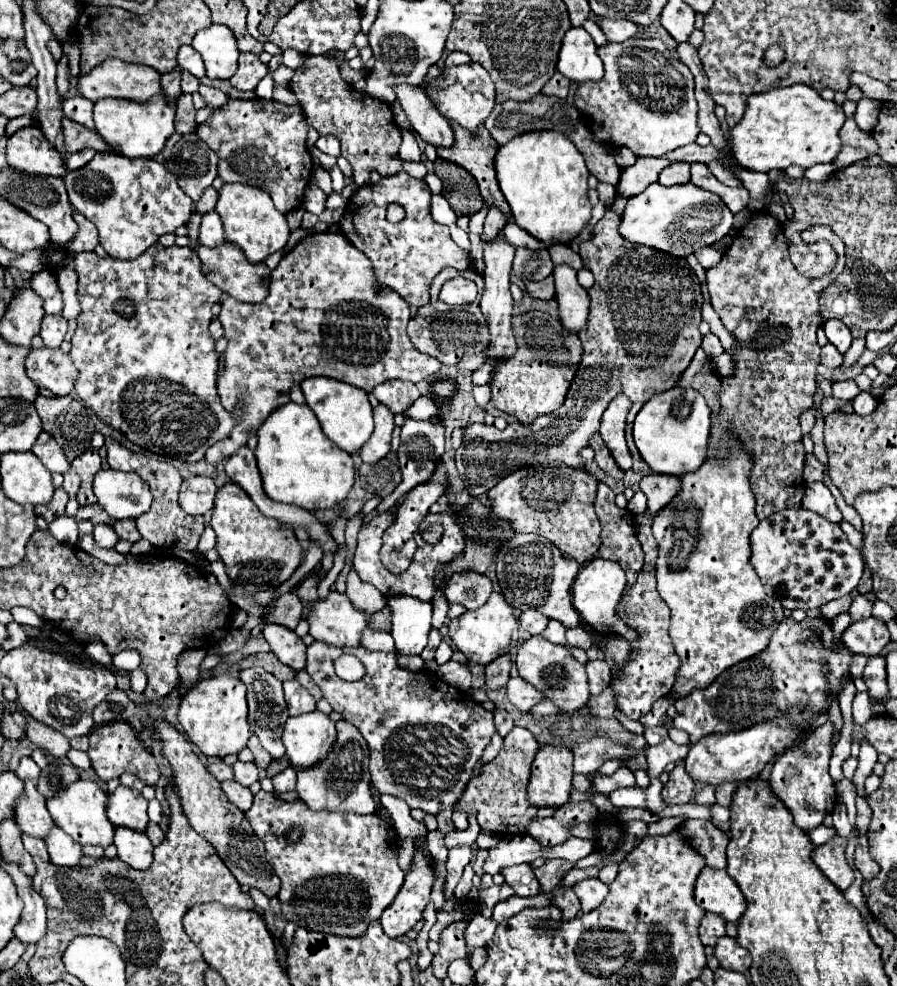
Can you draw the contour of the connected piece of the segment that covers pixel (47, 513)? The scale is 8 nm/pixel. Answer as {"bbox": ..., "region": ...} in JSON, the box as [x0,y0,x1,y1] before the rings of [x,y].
{"bbox":[35,489,69,517],"region":[[[55,489],[53,499],[45,505],[37,505],[35,511],[39,513],[39,517],[59,517],[61,513],[65,513],[67,501],[69,501],[69,495],[65,493],[65,489]]]}

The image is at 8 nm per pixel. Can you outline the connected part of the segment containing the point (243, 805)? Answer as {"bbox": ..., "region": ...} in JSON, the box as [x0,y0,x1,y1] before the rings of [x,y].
{"bbox":[221,781,253,811],"region":[[[223,781],[221,789],[223,789],[223,793],[227,795],[227,799],[235,807],[239,807],[241,811],[249,811],[249,807],[253,803],[253,795],[251,795],[251,791],[247,787],[239,785],[237,781]]]}

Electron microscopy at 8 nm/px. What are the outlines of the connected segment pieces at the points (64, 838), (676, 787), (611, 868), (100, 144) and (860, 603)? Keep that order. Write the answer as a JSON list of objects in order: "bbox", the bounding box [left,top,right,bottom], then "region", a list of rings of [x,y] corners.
[{"bbox":[45,827,83,867],"region":[[[53,827],[49,831],[49,835],[45,837],[45,845],[47,845],[51,861],[57,865],[75,867],[83,855],[81,845],[77,841],[69,839],[69,835],[65,835],[65,831],[61,831],[59,827]]]},{"bbox":[661,761,695,805],"region":[[[677,761],[677,767],[669,773],[669,781],[661,789],[661,797],[667,805],[683,805],[689,803],[693,797],[695,783],[685,771],[685,763]]]},{"bbox":[599,863,617,885],"region":[[[609,863],[605,865],[601,871],[599,871],[599,879],[605,883],[605,885],[611,885],[617,877],[617,863]]]},{"bbox":[63,119,113,153],"region":[[[63,119],[63,135],[65,135],[65,149],[67,153],[75,153],[81,149],[95,149],[99,153],[105,151],[113,151],[113,147],[109,147],[95,131],[71,121],[71,119]]]},{"bbox":[849,595,873,621],"region":[[[857,595],[855,601],[853,601],[853,605],[851,605],[851,609],[849,609],[849,615],[851,615],[853,621],[867,619],[867,617],[871,617],[871,607],[873,605],[863,595]]]}]

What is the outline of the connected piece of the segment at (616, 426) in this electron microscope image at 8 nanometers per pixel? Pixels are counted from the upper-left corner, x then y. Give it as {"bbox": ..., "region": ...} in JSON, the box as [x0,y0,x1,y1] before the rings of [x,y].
{"bbox":[599,395,633,471],"region":[[[617,395],[605,409],[599,429],[605,445],[609,447],[613,459],[623,471],[629,471],[633,467],[633,459],[625,443],[625,419],[629,409],[631,409],[631,401],[625,395]]]}

